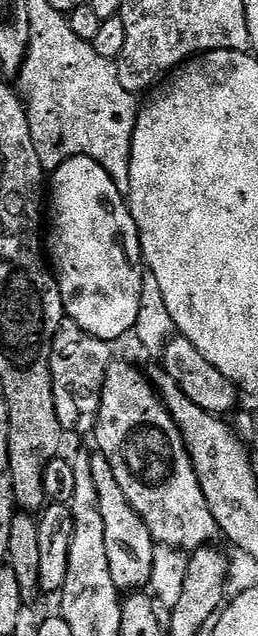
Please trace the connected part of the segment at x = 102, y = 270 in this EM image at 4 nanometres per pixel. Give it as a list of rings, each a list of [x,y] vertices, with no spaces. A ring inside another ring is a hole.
[[[82,156],[62,162],[51,173],[50,184],[54,186],[53,192],[52,189],[50,192],[50,228],[52,224],[56,233],[52,241],[47,241],[46,248],[54,265],[56,281],[60,283],[65,317],[69,321],[73,320],[88,336],[117,342],[135,329],[142,306],[143,278],[146,275],[144,258],[140,255],[140,231],[132,211],[128,209],[125,193],[118,190],[114,179],[98,162]]]

